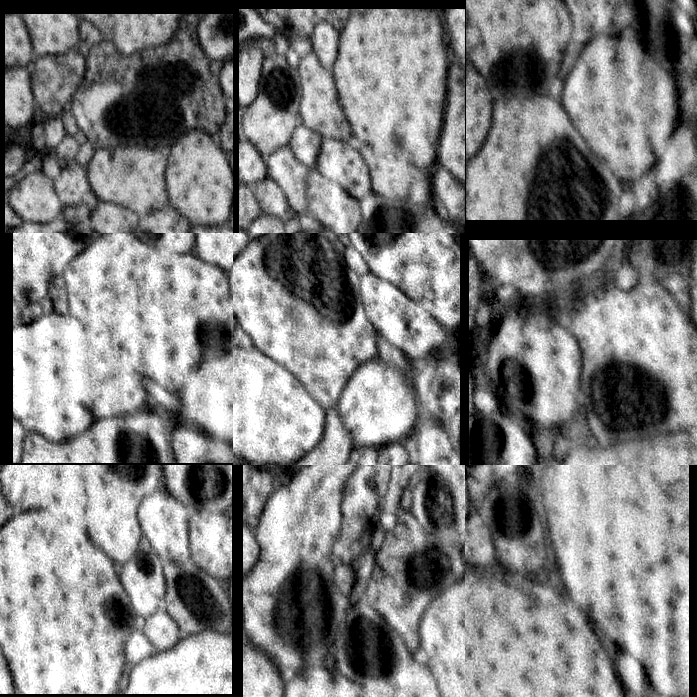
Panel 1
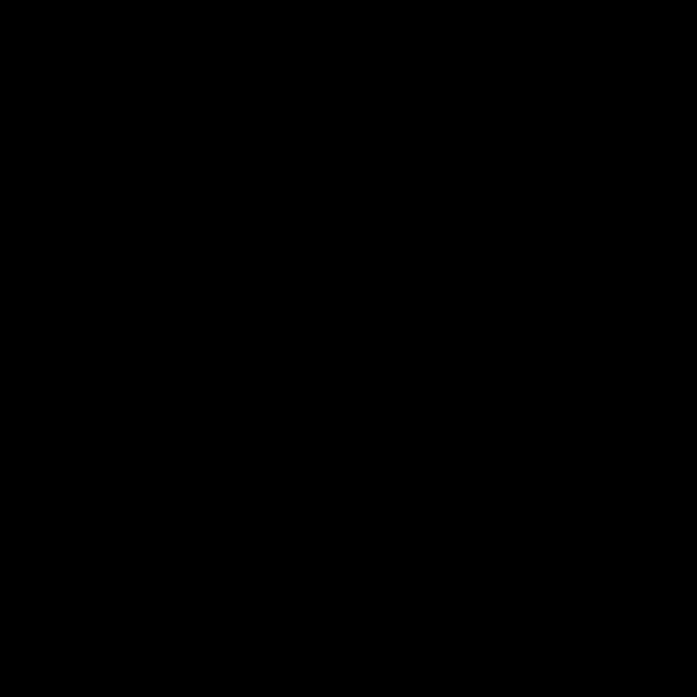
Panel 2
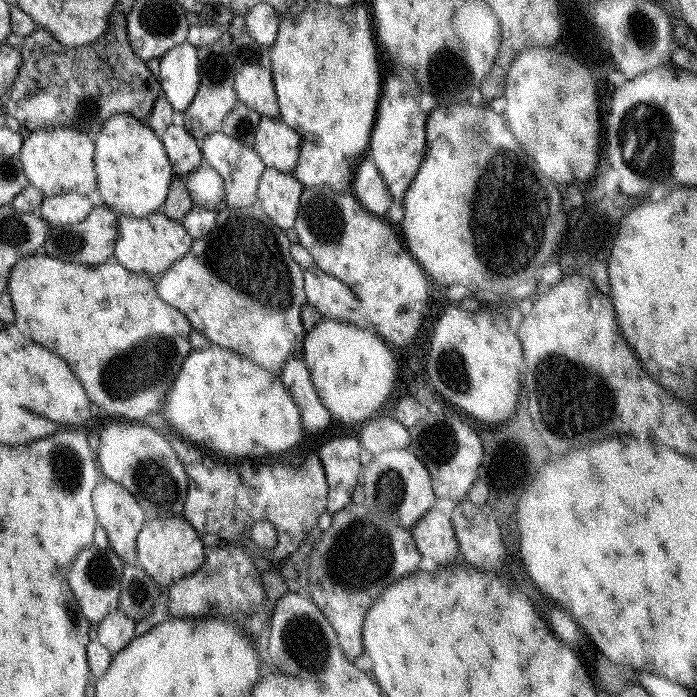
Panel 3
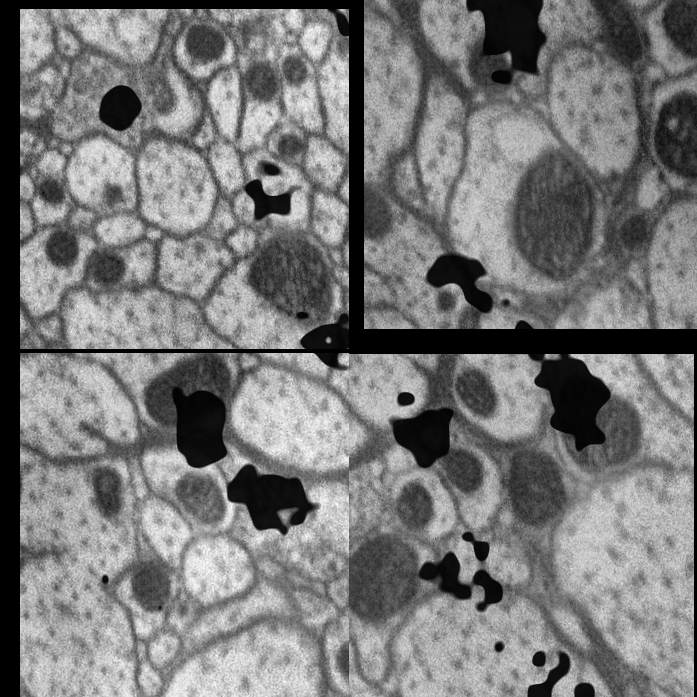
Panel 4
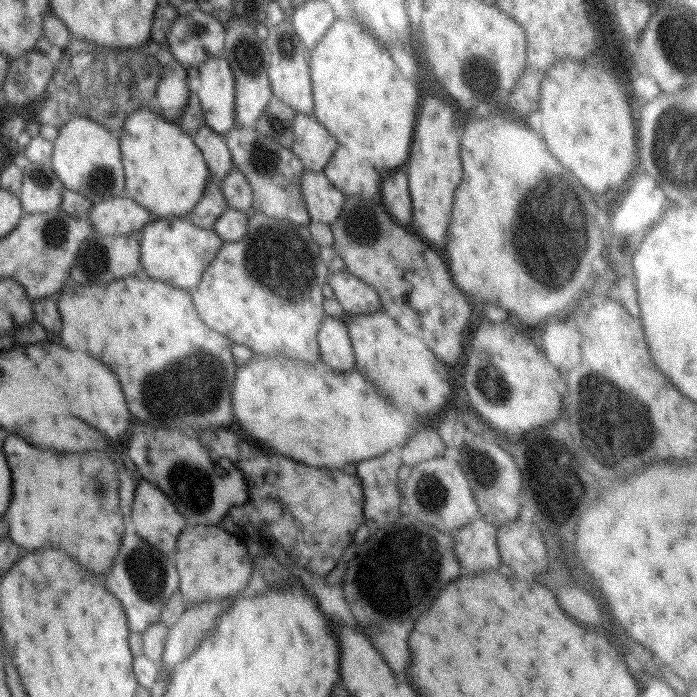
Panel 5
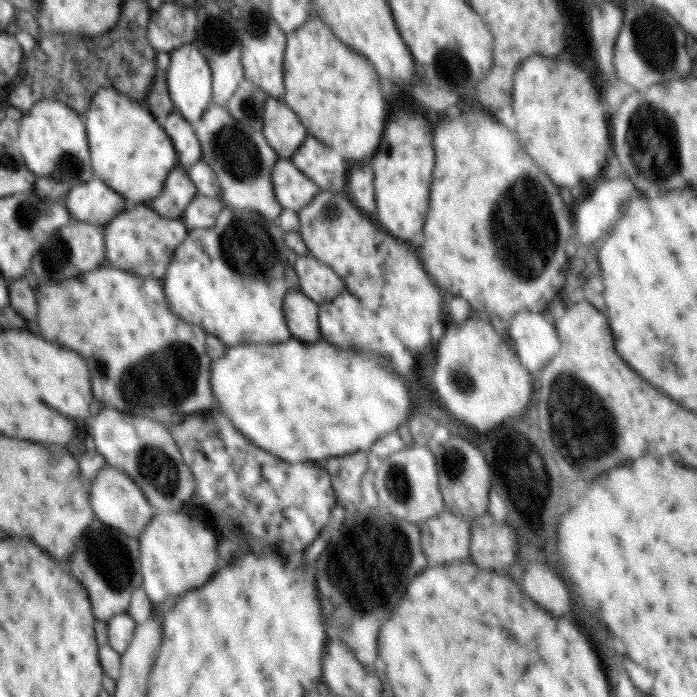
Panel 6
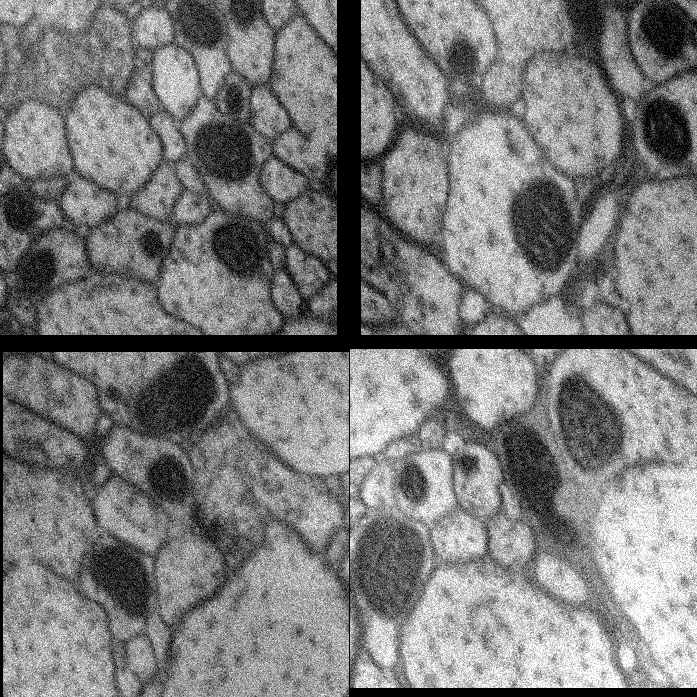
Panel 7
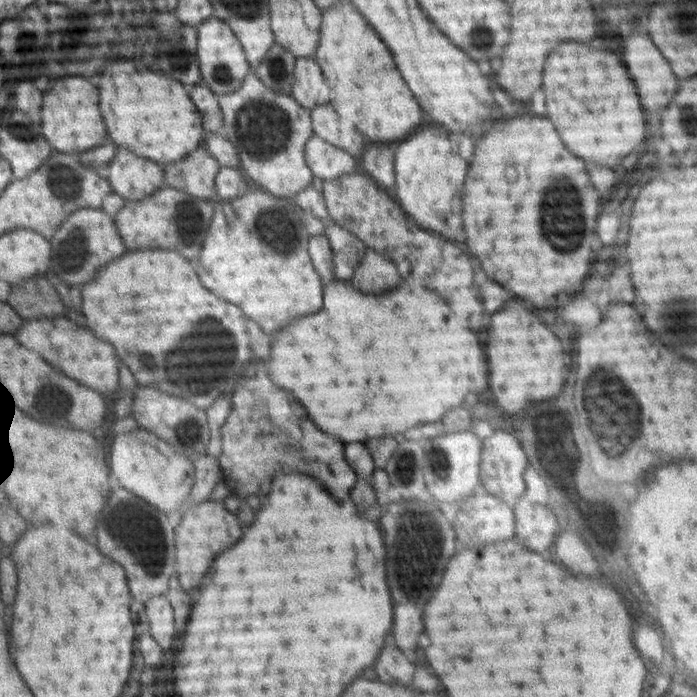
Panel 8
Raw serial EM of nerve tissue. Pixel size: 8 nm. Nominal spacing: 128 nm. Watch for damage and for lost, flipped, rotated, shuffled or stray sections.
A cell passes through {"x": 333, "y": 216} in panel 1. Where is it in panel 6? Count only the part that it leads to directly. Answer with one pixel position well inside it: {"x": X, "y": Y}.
{"x": 293, "y": 189}

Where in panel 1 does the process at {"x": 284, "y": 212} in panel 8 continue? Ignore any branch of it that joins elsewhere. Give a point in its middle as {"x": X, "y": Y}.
{"x": 292, "y": 292}

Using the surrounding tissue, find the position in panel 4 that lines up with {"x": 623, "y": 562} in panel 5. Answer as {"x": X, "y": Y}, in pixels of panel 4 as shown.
{"x": 609, "y": 575}

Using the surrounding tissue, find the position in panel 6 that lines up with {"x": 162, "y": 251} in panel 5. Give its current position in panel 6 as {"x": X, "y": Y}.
{"x": 130, "y": 240}

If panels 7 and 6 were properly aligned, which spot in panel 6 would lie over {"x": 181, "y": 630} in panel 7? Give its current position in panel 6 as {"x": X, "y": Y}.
{"x": 167, "y": 612}

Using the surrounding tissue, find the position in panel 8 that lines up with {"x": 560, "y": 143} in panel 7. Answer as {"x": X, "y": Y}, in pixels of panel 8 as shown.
{"x": 578, "y": 131}

